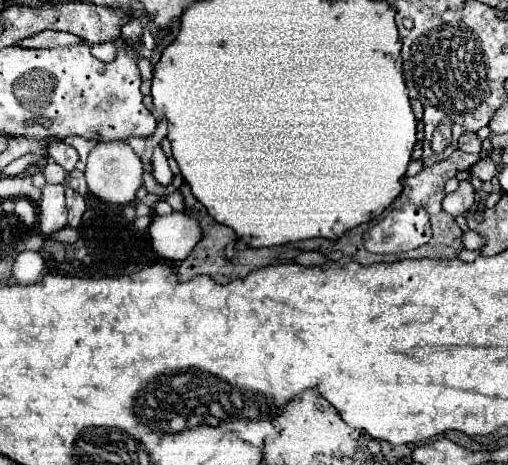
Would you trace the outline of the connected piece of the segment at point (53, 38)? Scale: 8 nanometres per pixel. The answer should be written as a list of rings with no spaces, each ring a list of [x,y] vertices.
[[[41,32],[37,36],[29,36],[25,40],[21,40],[17,46],[21,48],[57,48],[57,46],[71,46],[71,44],[79,44],[81,40],[77,40],[77,36],[69,34],[69,32]]]

